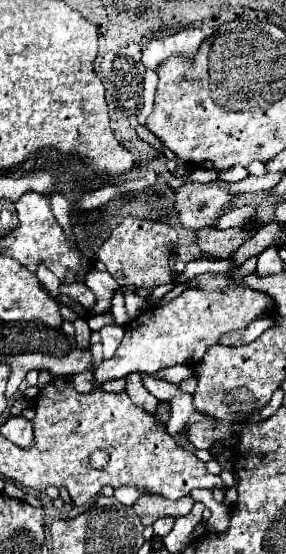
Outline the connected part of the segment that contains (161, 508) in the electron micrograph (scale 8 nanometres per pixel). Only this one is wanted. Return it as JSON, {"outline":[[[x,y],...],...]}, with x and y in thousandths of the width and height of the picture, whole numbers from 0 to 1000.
{"outline":[[[493,894],[465,908],[465,922],[493,933],[500,948],[535,948],[556,933],[640,933],[668,922],[675,915],[675,897],[647,894],[640,901],[619,904],[584,904],[549,894]]]}

